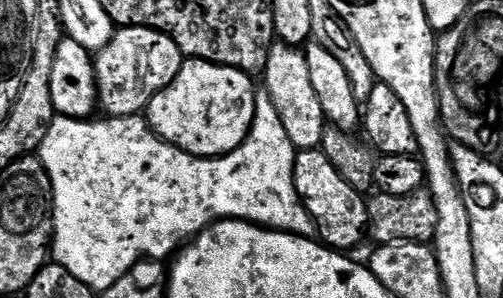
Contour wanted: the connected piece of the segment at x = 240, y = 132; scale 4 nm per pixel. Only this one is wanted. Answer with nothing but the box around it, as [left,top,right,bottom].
[144,58,256,158]

